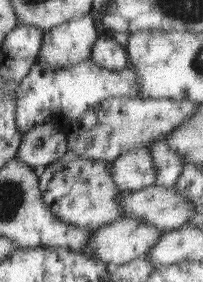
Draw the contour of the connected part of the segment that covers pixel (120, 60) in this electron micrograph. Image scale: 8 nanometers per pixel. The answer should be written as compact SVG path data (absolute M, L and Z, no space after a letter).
M100 32L97 41L93 44L91 59L99 67L115 71L122 70L129 65L126 48L106 32Z

